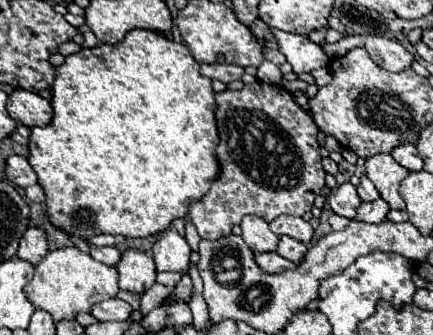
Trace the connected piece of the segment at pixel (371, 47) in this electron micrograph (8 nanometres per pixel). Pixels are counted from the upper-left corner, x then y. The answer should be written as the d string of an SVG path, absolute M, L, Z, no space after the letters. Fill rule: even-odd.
M348 35L332 45L322 43L322 49L328 57L342 57L354 47L366 49L372 61L388 71L404 71L414 61L414 55L410 55L400 43L378 35Z

